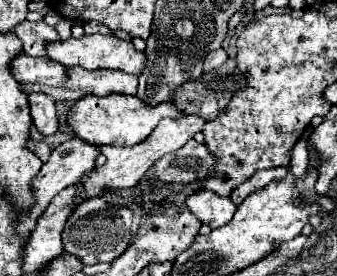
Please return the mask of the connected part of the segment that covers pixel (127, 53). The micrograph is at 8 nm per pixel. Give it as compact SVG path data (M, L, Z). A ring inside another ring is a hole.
M82 36L82 38L70 38L66 42L54 42L48 46L48 56L64 66L82 66L86 70L100 70L100 68L112 68L122 70L126 74L138 76L140 70L144 70L144 52L138 52L132 42L126 42L116 36Z

